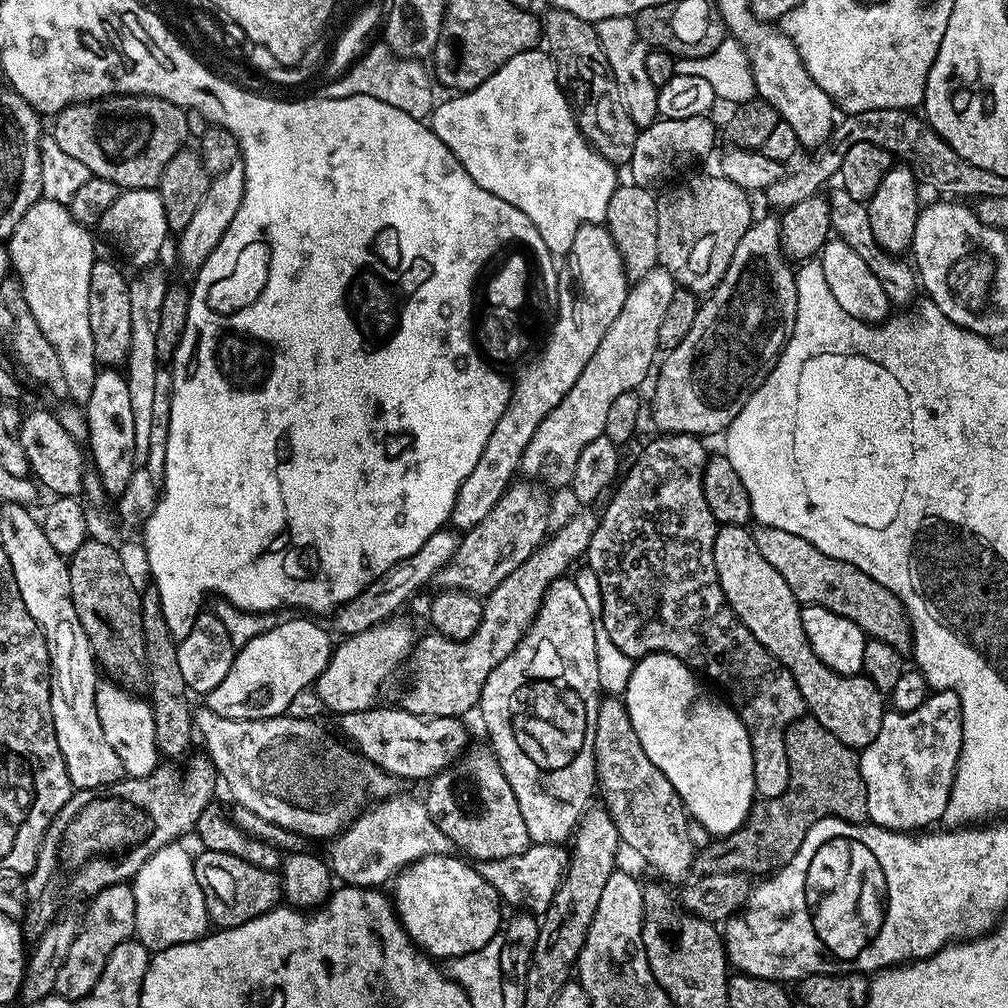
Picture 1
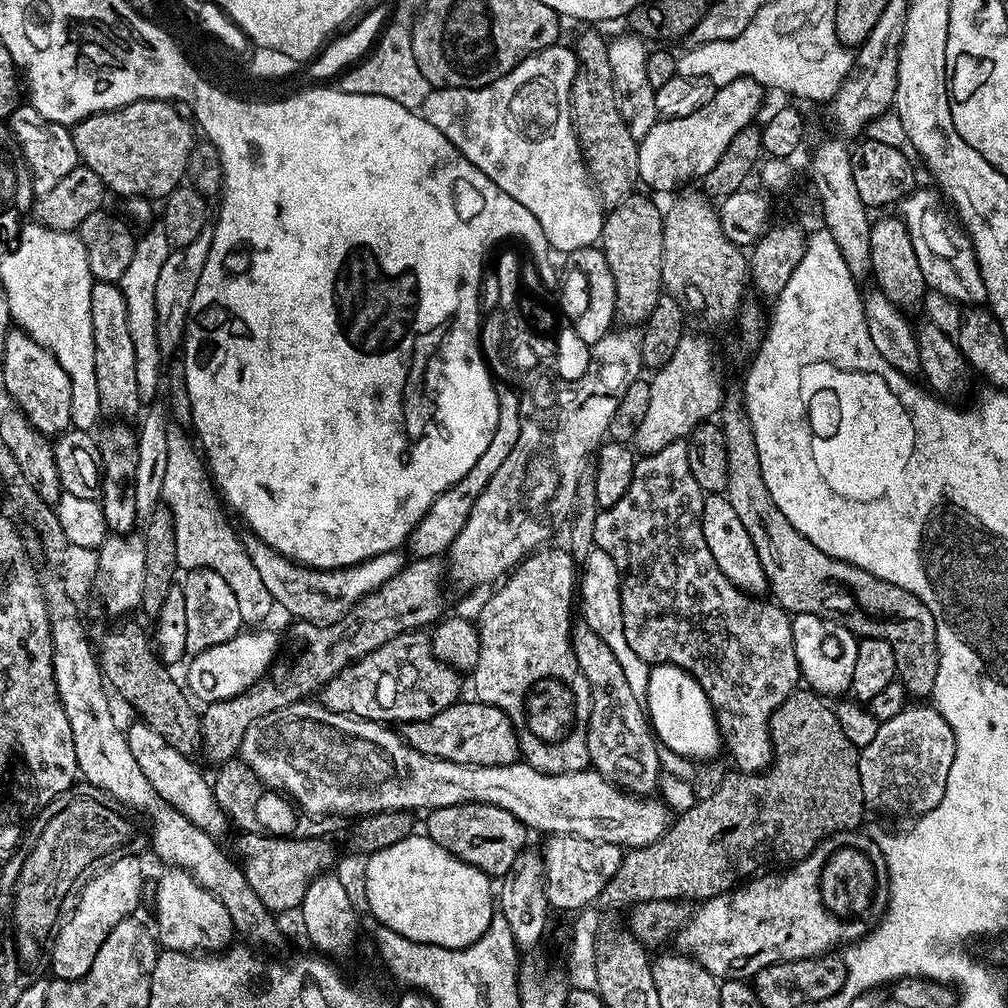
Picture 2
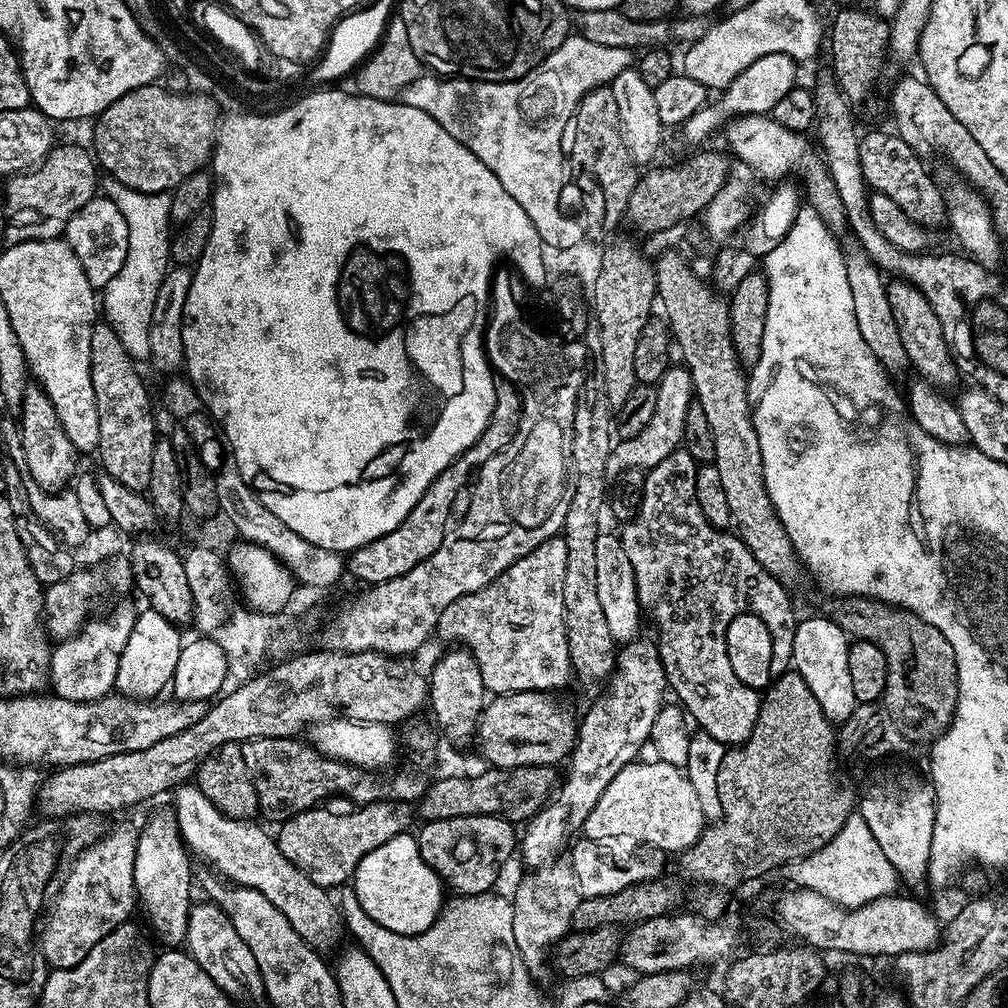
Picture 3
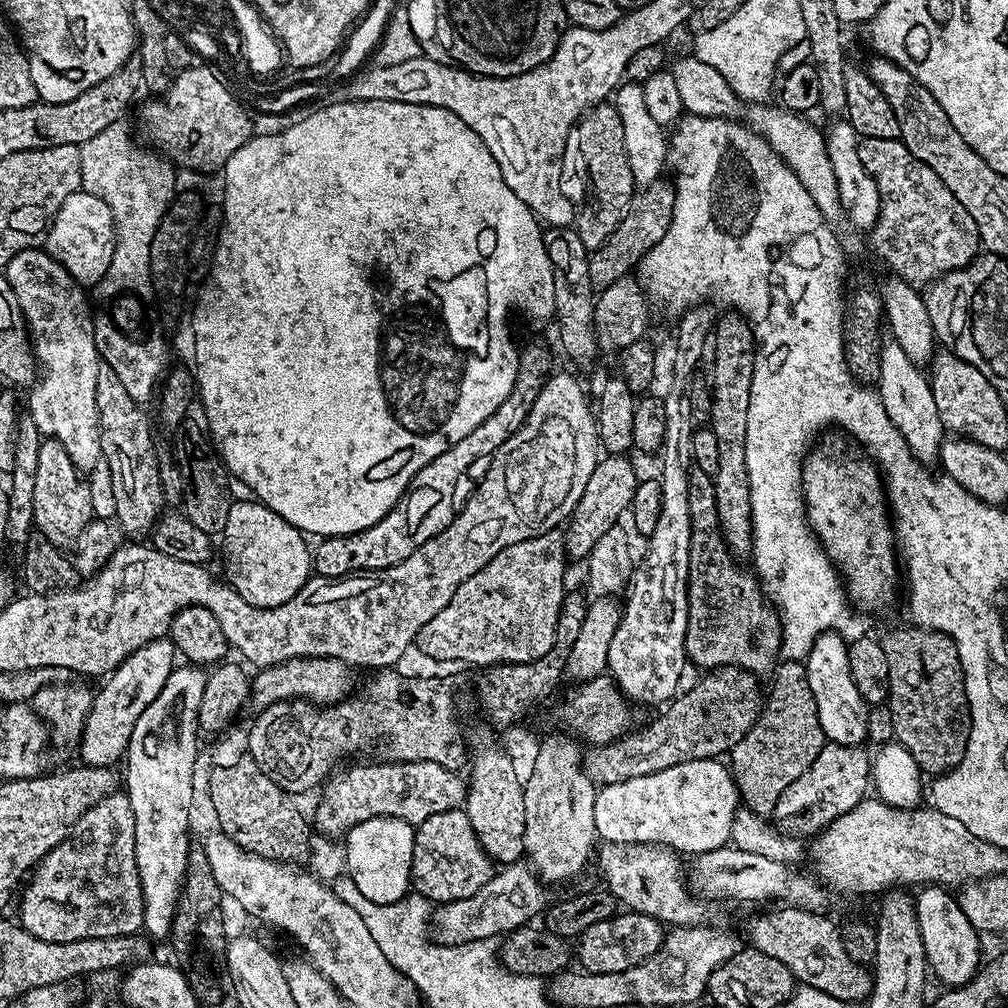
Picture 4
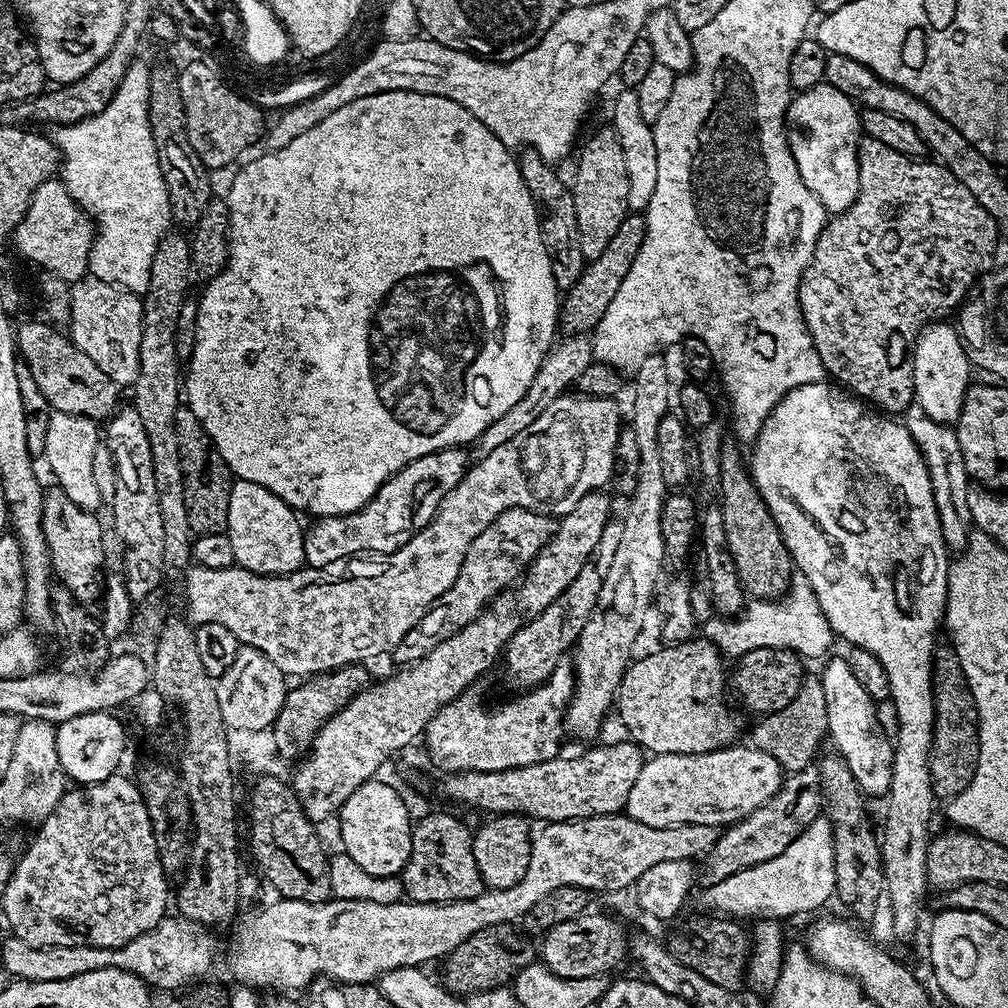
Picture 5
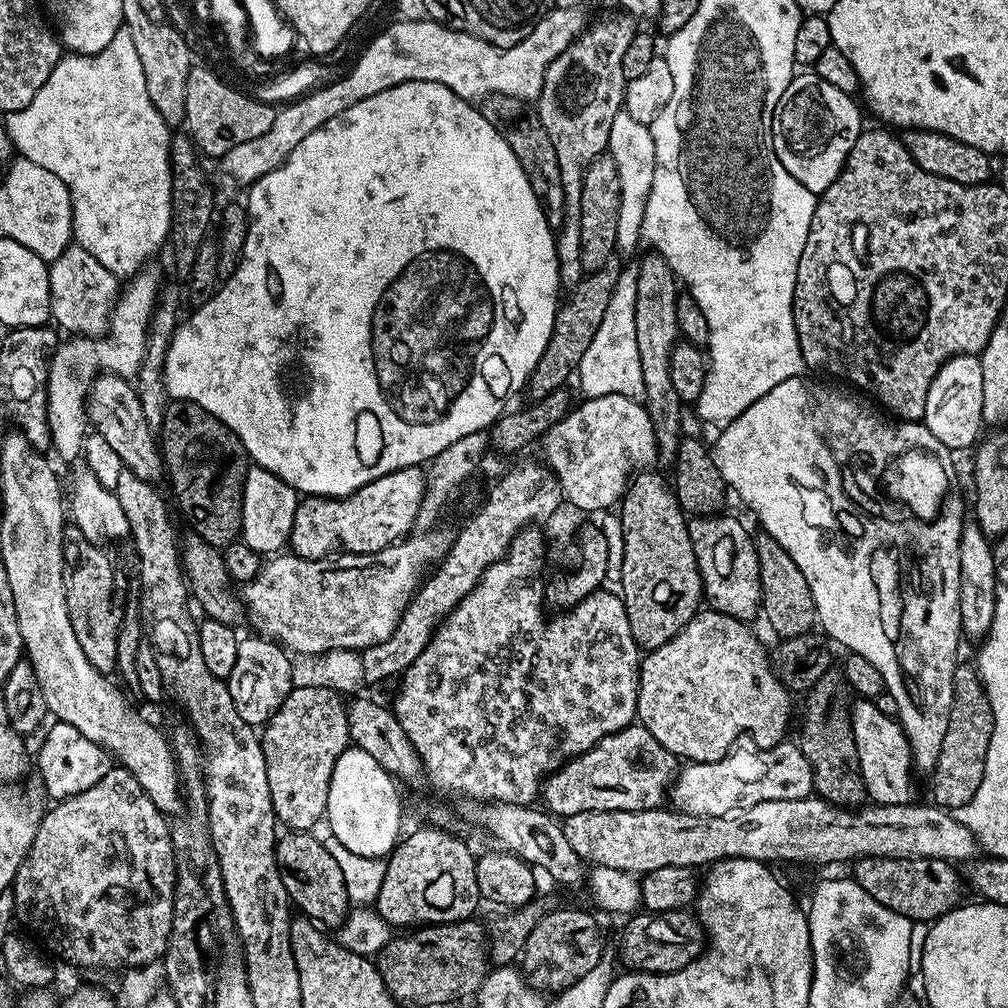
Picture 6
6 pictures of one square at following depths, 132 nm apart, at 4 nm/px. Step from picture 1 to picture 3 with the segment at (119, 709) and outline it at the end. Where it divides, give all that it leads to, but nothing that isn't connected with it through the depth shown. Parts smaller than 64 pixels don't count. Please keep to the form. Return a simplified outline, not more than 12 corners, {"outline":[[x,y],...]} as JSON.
{"outline":[[192,782],[176,826],[223,879],[258,890],[317,950],[340,940],[329,889],[273,833],[226,816]]}

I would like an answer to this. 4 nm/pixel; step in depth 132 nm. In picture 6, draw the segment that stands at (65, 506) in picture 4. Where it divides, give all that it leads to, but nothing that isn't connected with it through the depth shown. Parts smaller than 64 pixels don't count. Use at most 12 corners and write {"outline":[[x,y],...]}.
{"outline":[[64,529],[66,606],[78,646],[117,671],[122,600],[99,543]]}

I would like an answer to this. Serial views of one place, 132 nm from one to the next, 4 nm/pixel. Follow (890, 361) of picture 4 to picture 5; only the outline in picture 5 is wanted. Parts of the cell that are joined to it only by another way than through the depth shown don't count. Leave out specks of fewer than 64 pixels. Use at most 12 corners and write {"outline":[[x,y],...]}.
{"outline":[[902,423],[928,467],[945,545],[967,549],[970,477],[949,425]]}

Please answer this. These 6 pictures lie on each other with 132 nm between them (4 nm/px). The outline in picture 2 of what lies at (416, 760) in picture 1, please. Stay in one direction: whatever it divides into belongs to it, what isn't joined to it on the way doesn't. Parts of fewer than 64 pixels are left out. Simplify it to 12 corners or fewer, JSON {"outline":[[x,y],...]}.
{"outline":[[451,704],[403,725],[422,754],[459,764],[517,763],[520,742],[498,706]]}

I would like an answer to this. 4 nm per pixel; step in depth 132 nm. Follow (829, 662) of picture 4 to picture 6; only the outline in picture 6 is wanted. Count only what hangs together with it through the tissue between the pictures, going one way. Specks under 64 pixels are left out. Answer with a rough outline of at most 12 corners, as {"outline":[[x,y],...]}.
{"outline":[[868,698],[850,708],[873,805],[913,799],[899,719]]}

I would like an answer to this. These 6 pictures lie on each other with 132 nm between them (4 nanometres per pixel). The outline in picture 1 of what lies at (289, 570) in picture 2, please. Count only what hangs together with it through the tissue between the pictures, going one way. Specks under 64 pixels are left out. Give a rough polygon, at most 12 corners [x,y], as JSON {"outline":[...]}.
{"outline":[[455,531],[415,554],[335,609],[345,637],[395,617],[452,561]]}

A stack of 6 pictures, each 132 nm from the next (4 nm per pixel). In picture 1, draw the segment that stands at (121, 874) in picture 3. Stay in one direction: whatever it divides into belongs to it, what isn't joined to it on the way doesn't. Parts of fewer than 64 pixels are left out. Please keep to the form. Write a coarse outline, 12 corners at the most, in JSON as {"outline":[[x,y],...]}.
{"outline":[[131,883],[91,897],[55,995],[81,1000],[136,931]]}

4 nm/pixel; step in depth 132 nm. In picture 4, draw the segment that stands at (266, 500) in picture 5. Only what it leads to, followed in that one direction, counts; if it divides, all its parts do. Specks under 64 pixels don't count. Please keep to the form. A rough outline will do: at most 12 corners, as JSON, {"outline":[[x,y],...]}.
{"outline":[[255,498],[226,518],[227,583],[250,606],[313,575],[305,533]]}

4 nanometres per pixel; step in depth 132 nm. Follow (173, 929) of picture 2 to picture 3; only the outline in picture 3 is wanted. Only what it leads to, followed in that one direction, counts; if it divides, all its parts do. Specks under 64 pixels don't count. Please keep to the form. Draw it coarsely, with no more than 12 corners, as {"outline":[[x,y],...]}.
{"outline":[[193,903],[187,955],[233,1001],[265,999],[232,920]]}

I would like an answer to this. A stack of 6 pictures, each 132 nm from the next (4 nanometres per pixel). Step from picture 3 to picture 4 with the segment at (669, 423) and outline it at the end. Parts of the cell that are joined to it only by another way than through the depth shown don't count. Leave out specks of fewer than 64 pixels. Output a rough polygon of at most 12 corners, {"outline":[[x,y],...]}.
{"outline":[[627,455],[597,459],[564,532],[583,561],[632,507],[638,475]]}

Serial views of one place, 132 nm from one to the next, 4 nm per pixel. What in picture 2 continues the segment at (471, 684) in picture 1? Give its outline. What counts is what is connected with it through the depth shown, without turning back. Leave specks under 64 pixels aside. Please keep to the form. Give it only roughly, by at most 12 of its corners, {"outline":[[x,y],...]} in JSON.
{"outline":[[410,631],[330,678],[325,708],[403,726],[461,699]]}

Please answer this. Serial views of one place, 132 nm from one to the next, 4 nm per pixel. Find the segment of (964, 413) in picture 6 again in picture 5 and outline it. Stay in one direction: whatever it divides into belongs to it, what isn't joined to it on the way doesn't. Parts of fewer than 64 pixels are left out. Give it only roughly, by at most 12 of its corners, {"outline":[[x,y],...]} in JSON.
{"outline":[[929,322],[910,349],[915,403],[955,425],[970,387],[960,333]]}

